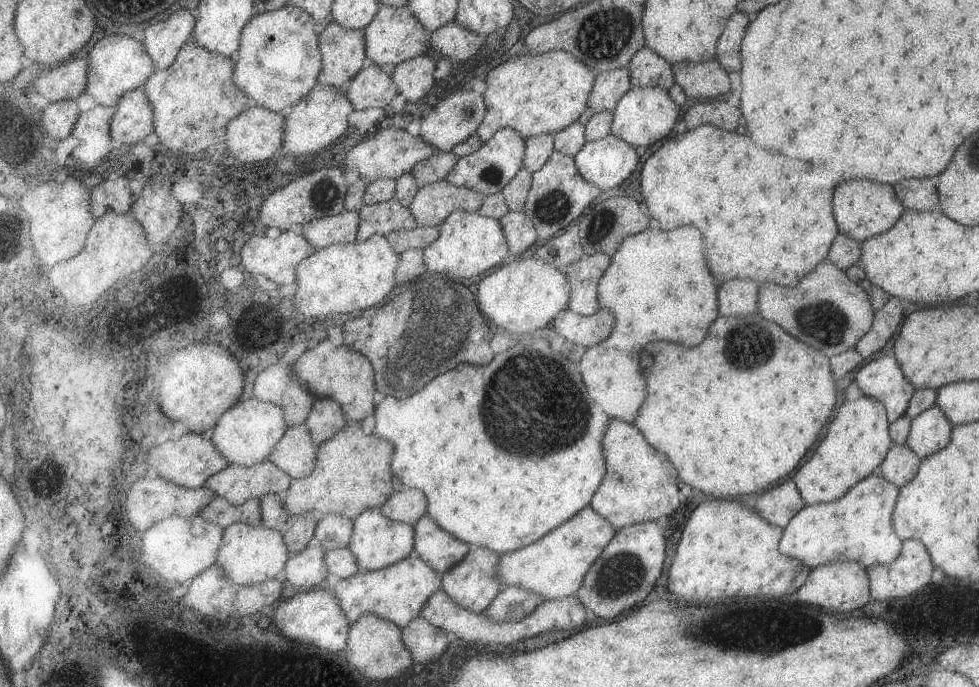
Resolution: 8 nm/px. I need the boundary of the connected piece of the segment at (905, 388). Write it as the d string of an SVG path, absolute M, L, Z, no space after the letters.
M892 354L872 360L858 370L853 382L865 397L881 402L891 424L902 417L916 390L902 374L897 358Z

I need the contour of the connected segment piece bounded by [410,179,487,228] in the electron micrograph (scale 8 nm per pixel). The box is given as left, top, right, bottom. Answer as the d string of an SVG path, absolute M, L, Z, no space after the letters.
M448 179L442 182L421 187L416 200L411 204L412 212L417 218L420 227L439 227L453 212L466 211L469 213L480 212L485 203L486 195L468 187L453 185Z

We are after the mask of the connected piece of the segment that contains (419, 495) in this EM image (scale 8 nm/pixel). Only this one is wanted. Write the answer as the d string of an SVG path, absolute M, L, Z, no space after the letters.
M404 487L381 509L392 520L417 525L429 506L429 496L423 490Z

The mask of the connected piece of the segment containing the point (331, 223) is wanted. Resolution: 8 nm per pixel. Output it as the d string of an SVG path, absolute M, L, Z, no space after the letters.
M346 210L336 216L313 220L299 230L320 250L332 245L358 242L360 223L359 212Z

